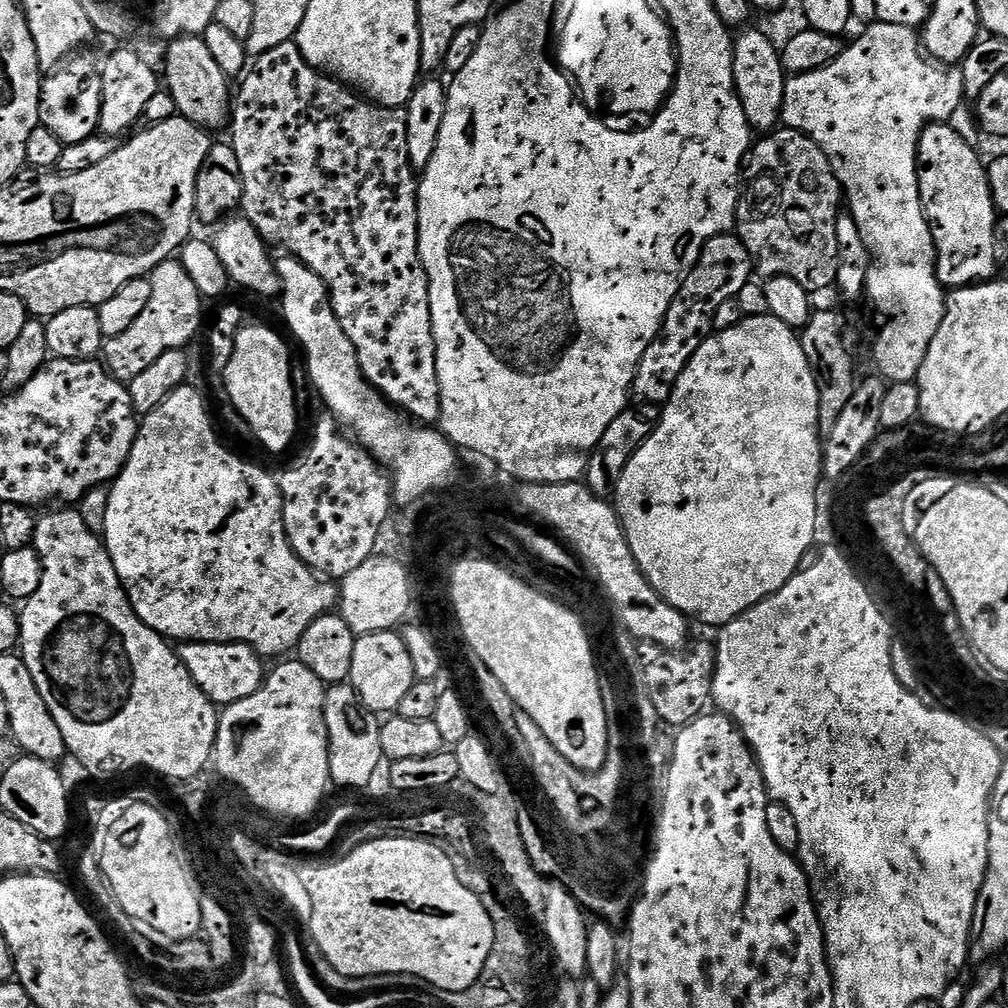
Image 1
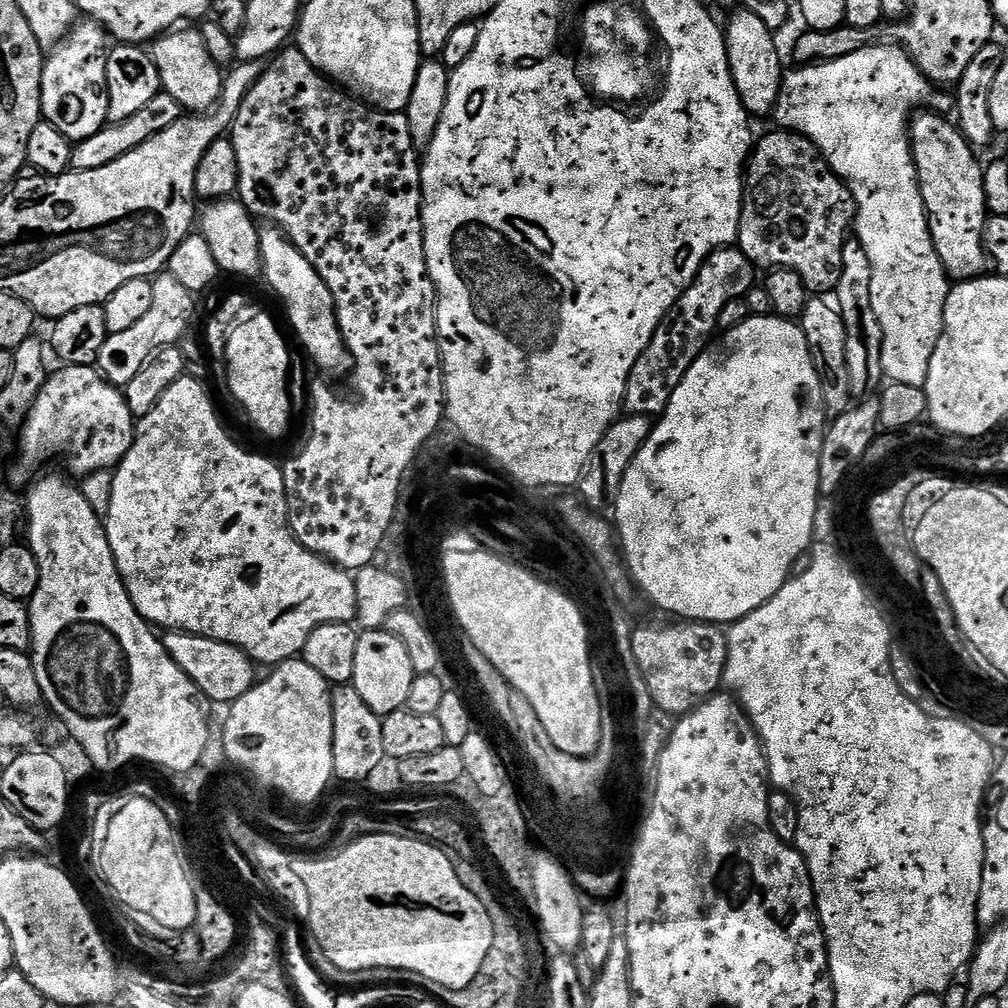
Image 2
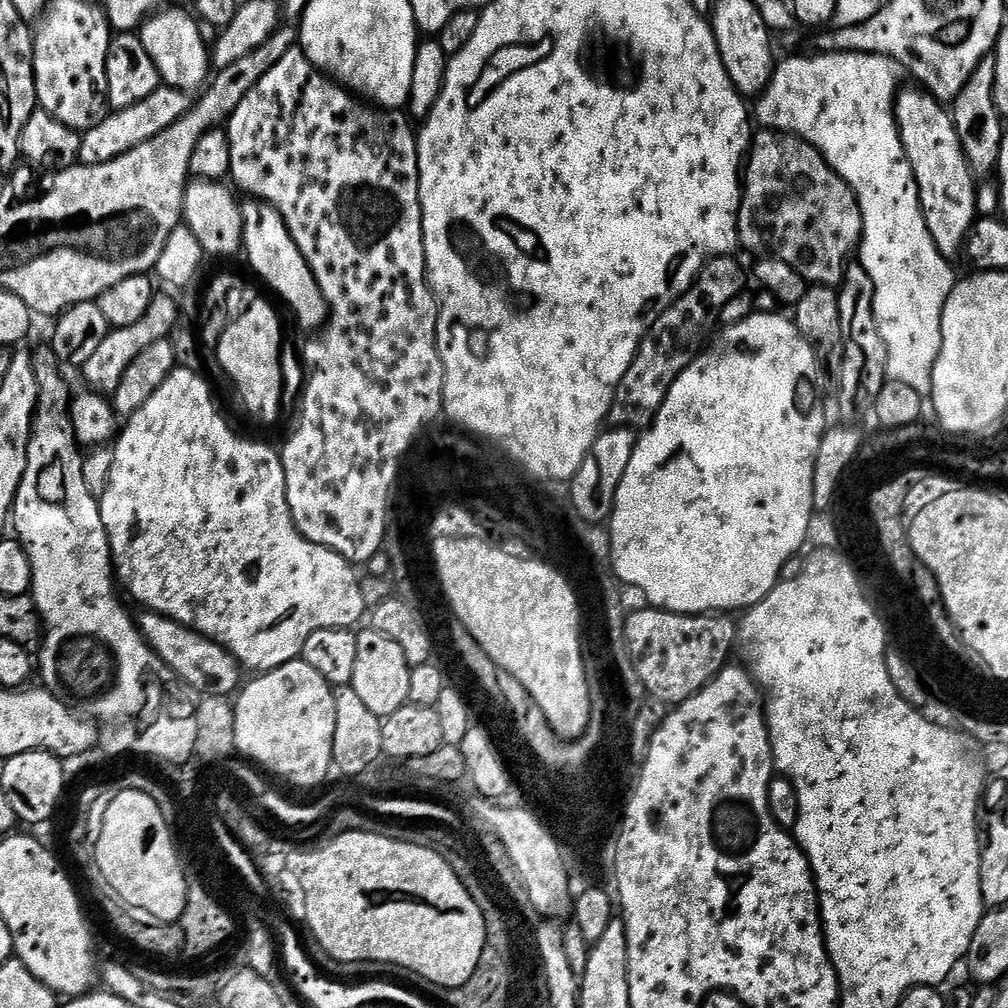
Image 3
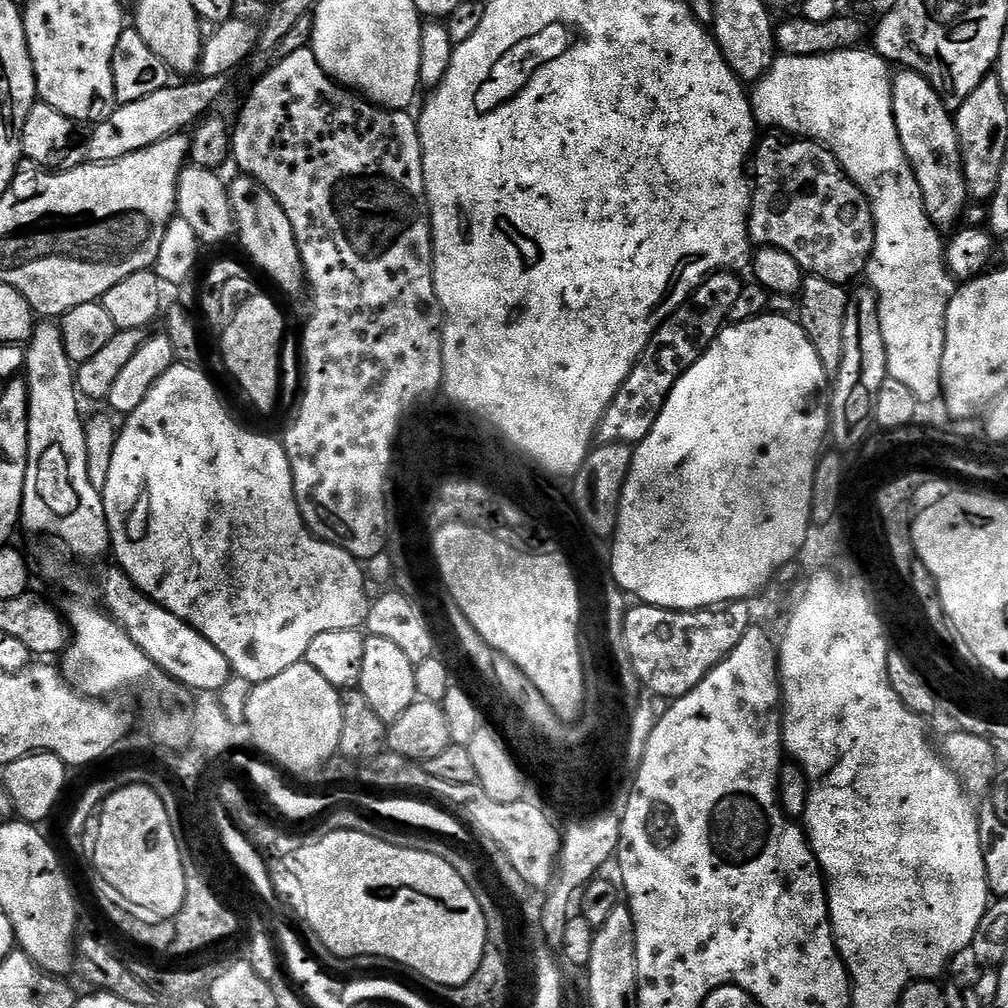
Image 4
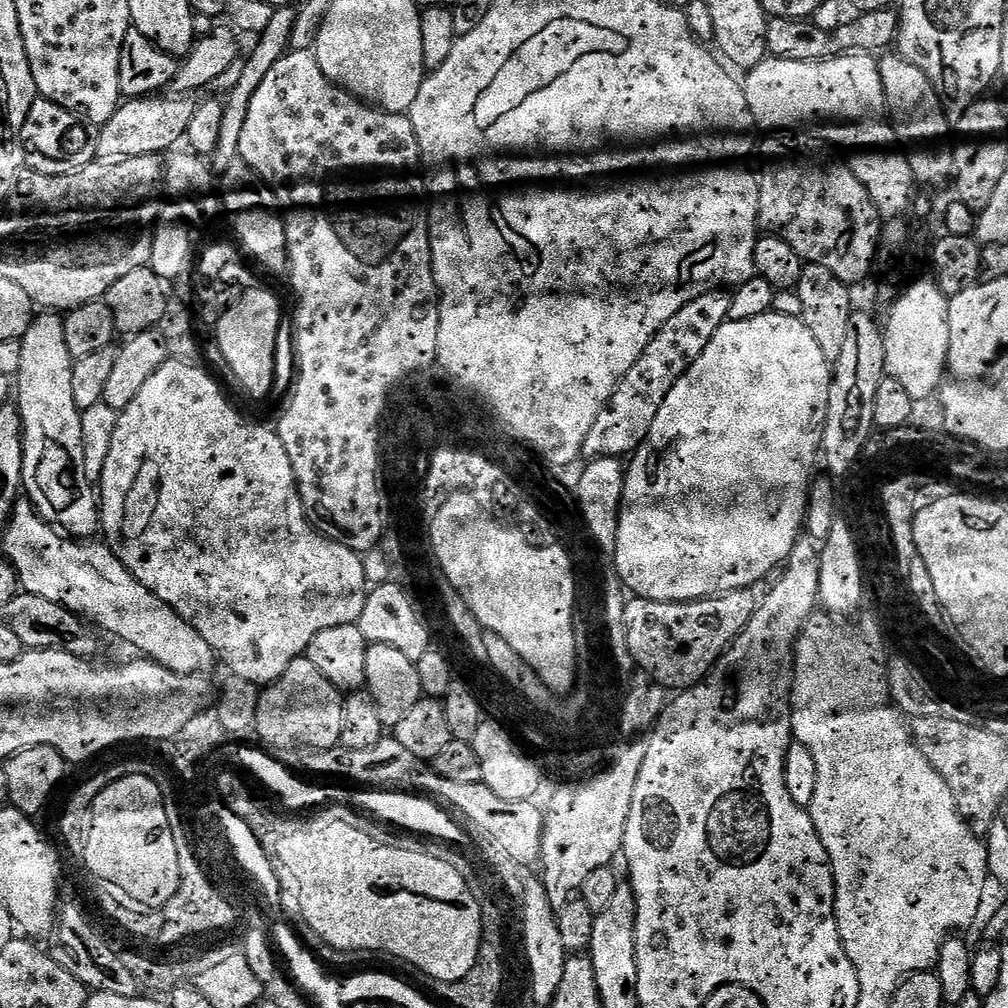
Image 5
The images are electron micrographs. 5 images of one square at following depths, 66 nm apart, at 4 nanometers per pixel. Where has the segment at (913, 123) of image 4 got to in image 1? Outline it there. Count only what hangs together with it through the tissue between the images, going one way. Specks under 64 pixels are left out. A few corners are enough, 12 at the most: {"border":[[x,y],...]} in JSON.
{"border":[[930,124],[916,162],[945,290],[997,279],[985,161]]}

